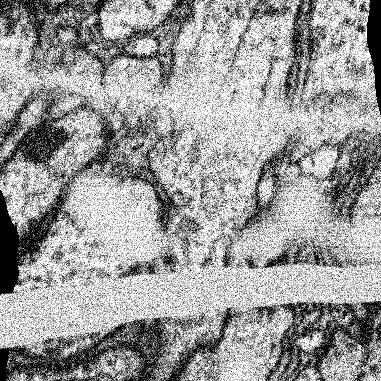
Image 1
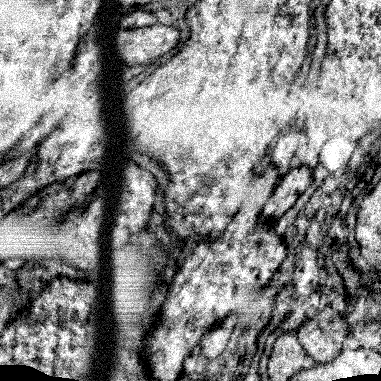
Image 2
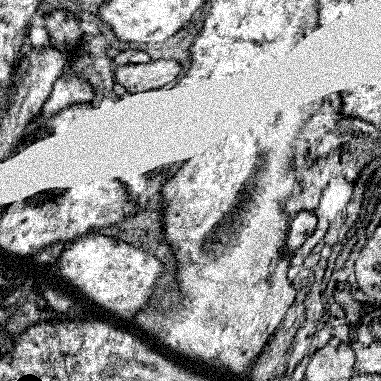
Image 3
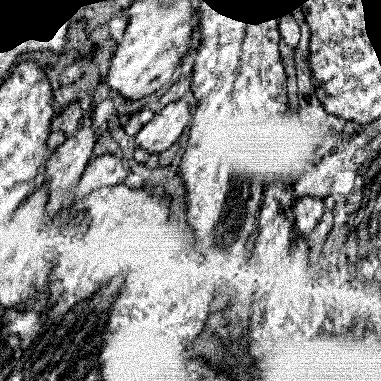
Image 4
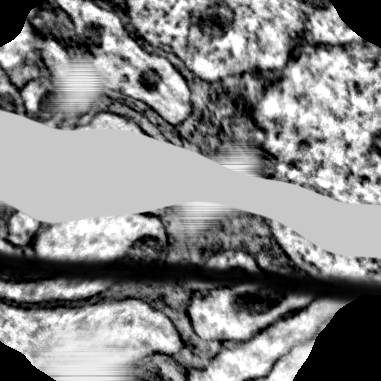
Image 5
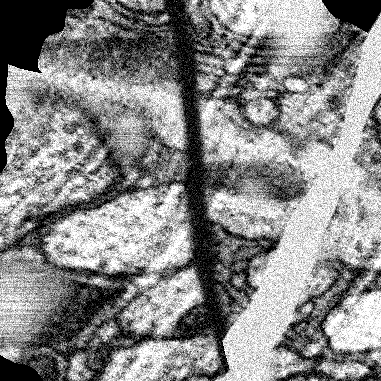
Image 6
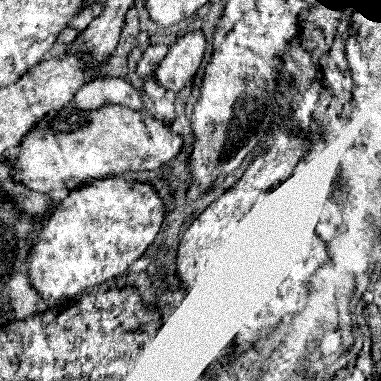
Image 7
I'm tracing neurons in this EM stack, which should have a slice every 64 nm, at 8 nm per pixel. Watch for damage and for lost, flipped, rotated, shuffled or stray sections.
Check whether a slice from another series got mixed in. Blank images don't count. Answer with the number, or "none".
5

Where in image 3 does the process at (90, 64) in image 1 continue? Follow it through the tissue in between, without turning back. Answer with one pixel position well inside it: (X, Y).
(64, 28)

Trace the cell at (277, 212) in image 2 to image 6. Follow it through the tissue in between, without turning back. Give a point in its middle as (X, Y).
(261, 110)

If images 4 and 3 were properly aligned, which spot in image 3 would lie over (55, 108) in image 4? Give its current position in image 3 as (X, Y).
(47, 1)

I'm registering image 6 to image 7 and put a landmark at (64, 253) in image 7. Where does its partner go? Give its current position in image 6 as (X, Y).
(109, 244)

